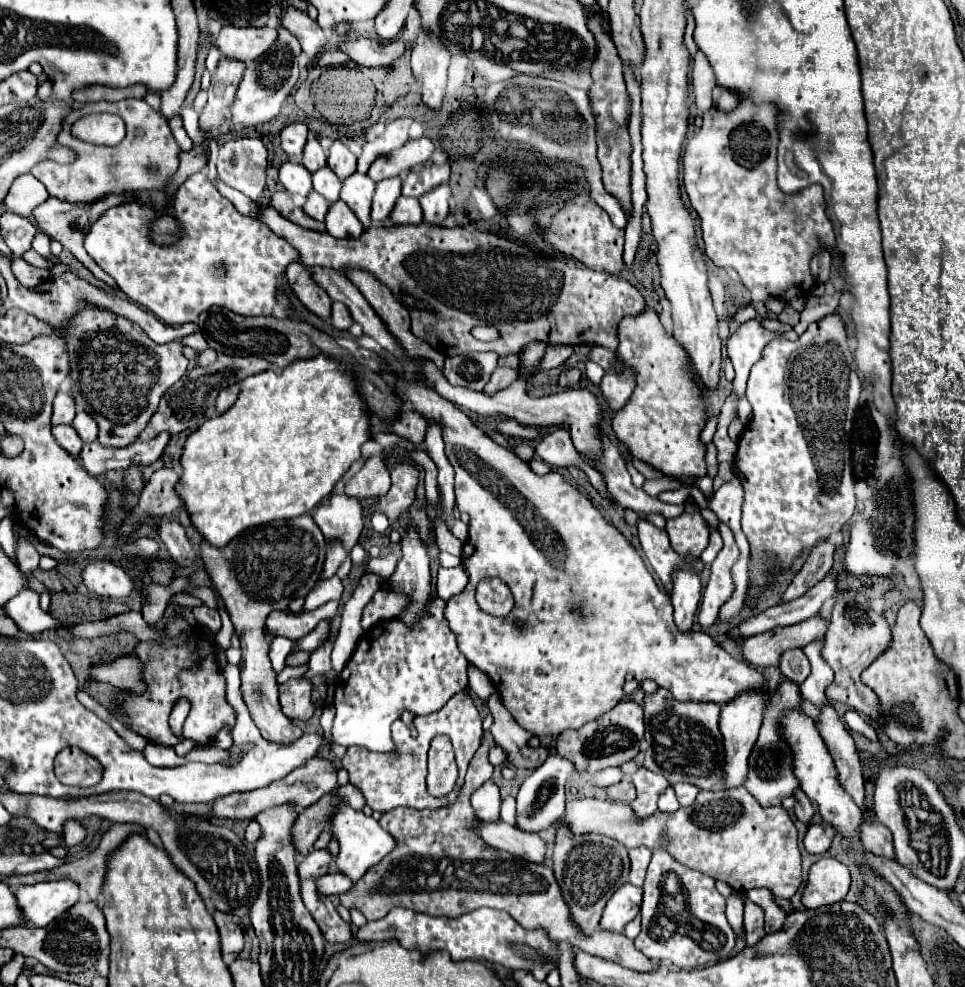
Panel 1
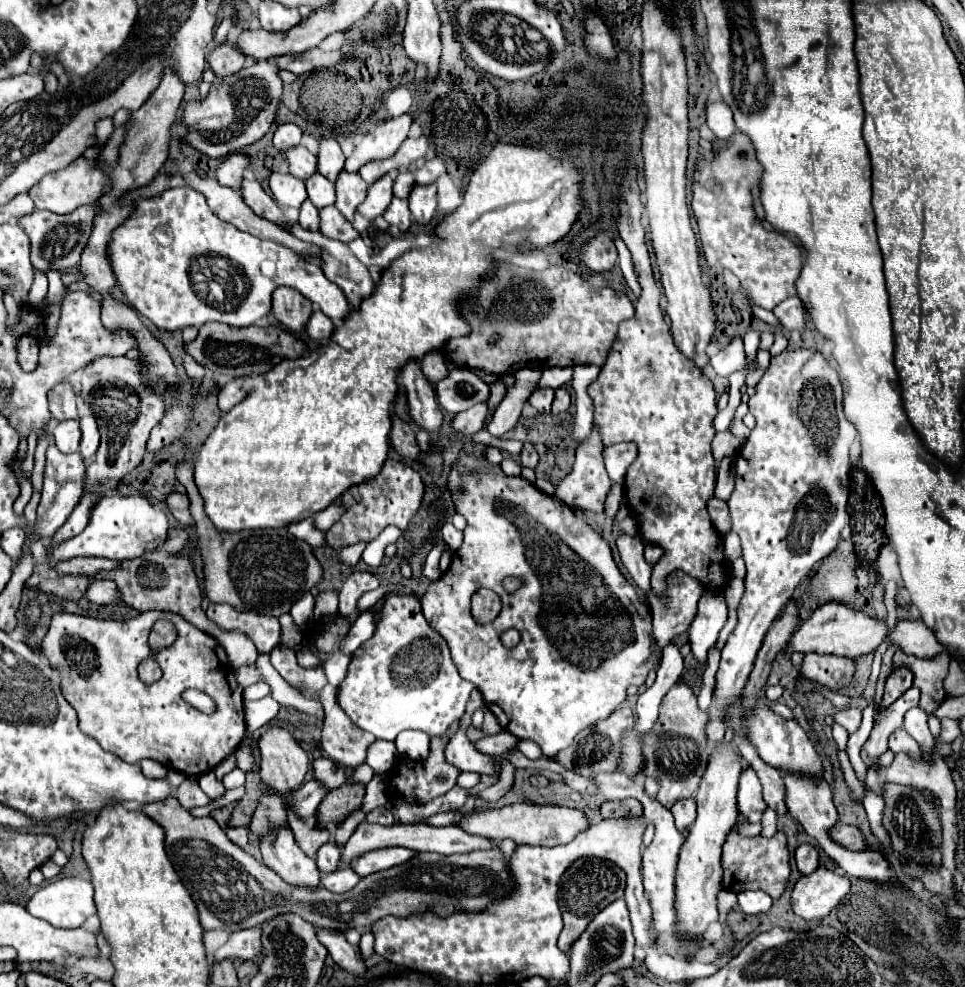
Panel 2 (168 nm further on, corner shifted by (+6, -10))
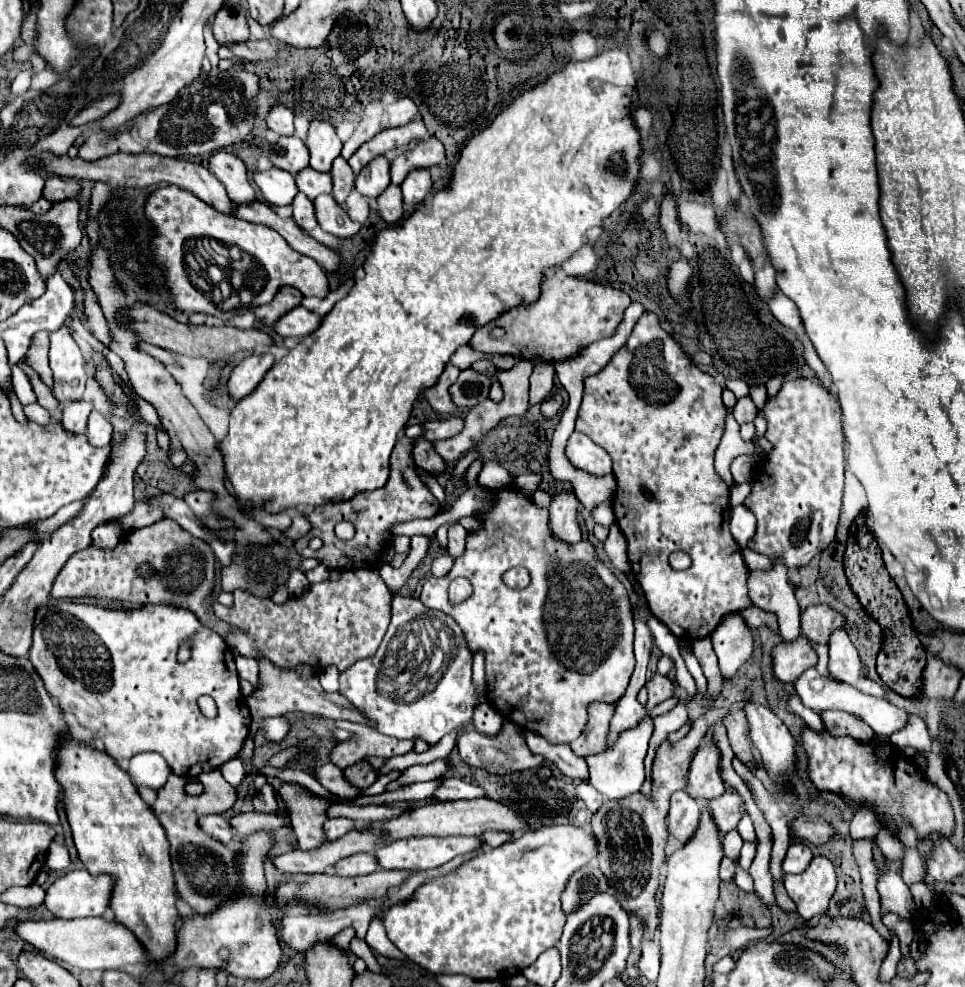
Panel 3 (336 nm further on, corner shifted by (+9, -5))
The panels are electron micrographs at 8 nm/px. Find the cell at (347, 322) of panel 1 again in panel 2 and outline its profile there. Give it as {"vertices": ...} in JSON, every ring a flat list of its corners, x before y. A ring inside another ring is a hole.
{"vertices":[[317,307,313,309,313,315,309,323,305,325,305,335,317,343,325,343,333,333,333,323,327,315,323,315]]}

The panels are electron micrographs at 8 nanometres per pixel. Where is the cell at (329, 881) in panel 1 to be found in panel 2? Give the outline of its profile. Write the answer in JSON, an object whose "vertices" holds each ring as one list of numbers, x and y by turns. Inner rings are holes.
{"vertices":[[345,867,345,869,337,869,333,873,327,873,323,879,321,879,321,885,333,893,347,893,351,891,357,883,361,881,361,877,351,869,351,867]]}

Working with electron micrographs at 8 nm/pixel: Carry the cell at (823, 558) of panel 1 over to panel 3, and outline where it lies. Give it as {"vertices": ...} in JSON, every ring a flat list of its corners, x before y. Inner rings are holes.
{"vertices":[[734,710,730,712,726,718,724,718,724,724,726,724,726,730,728,730,728,740,730,740,730,746,736,754,736,758,748,766,750,772,758,772,756,768,756,762,758,758,754,756,754,746,752,746,752,740,750,740,750,724,748,724,748,718,744,714,744,710]]}

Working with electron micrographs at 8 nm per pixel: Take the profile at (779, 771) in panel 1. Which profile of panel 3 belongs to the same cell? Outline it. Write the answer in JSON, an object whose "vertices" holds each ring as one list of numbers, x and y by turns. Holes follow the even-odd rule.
{"vertices":[[726,788,726,792,720,798,714,798,706,804,706,808,714,814,714,822,718,822,720,834,734,830,746,812,742,796,736,788]]}

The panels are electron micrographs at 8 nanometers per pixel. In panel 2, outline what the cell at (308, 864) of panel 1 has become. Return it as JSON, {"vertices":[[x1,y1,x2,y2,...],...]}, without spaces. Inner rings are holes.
{"vertices":[[333,841,325,843,317,851,317,867,319,867,319,871,335,871,337,865,339,865,339,855,341,855,341,849,339,849,337,843,333,843]]}

